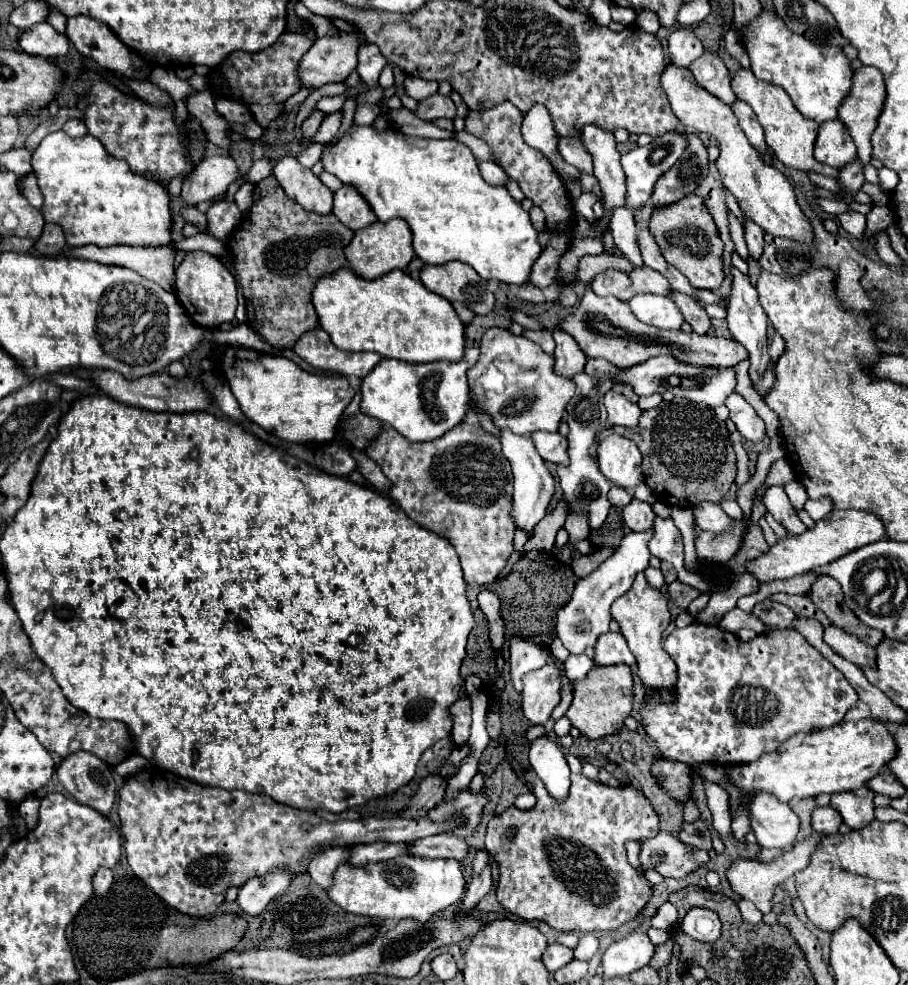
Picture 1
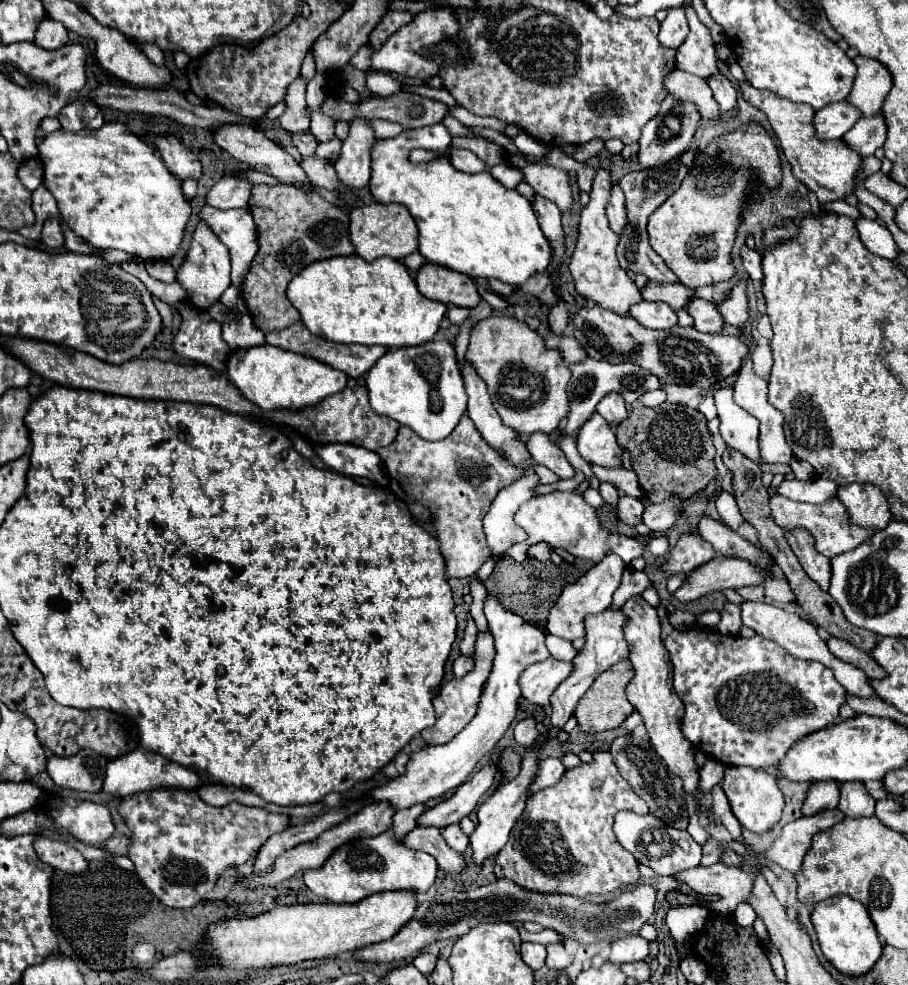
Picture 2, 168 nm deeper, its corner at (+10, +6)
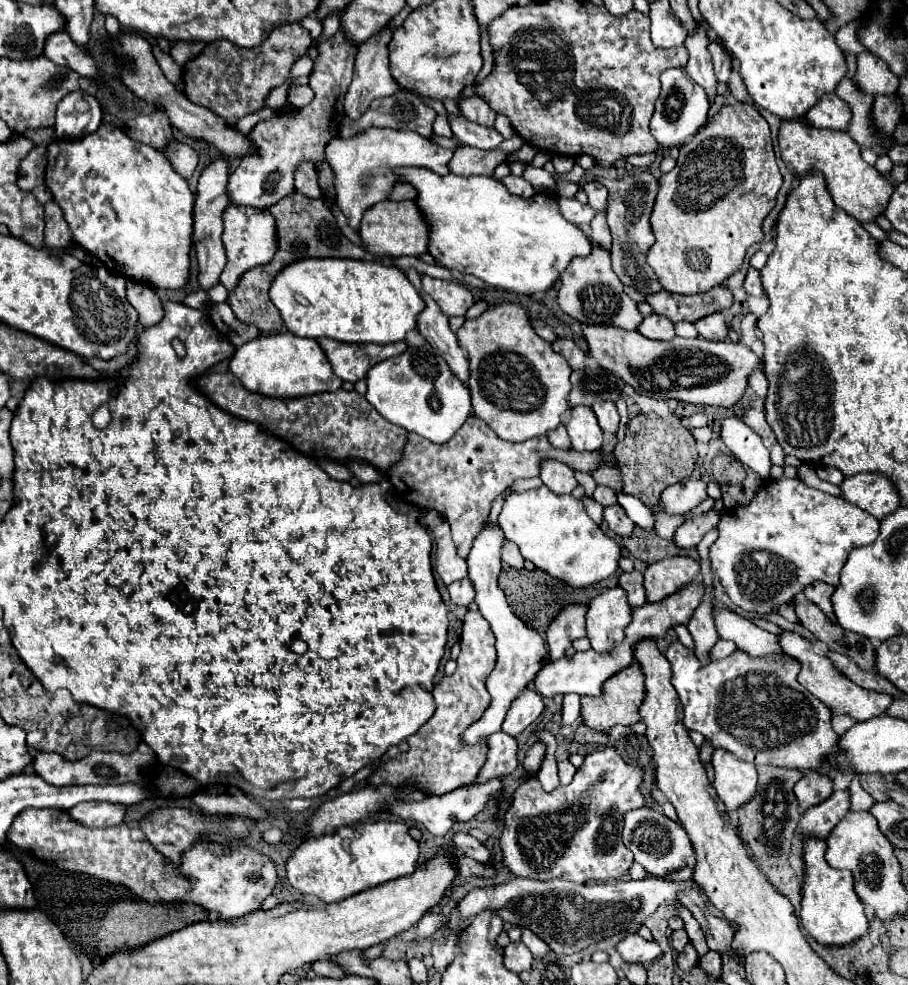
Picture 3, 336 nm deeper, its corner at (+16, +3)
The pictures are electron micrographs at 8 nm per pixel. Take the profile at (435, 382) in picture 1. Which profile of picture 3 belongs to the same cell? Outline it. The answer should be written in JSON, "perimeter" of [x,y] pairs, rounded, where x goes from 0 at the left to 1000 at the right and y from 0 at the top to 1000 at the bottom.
{"perimeter":[[[467,348],[460,354],[449,352],[445,358],[419,366],[405,377],[403,389],[403,405],[423,425],[469,444],[476,450],[491,450],[520,421],[518,395],[502,387],[502,381],[493,375],[489,362],[474,348]]]}

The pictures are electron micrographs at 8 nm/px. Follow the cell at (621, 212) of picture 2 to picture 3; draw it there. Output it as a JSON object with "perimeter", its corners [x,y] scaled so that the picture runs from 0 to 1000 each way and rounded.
{"perimeter":[[[650,184],[643,188],[643,194],[648,198],[648,206],[656,216],[665,216],[670,212],[670,192],[661,188],[659,184]]]}

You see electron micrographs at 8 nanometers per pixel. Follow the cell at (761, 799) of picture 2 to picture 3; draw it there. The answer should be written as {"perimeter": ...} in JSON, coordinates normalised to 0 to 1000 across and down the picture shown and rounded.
{"perimeter":[[[786,760],[784,769],[786,777],[786,801],[793,813],[800,817],[800,823],[813,823],[817,817],[826,815],[833,807],[833,791],[835,785],[830,777],[824,777],[806,764],[797,764]]]}

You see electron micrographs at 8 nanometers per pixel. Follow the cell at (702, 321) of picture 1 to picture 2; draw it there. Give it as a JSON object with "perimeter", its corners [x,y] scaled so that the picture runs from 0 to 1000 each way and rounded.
{"perimeter":[[[764,303],[758,309],[758,319],[764,323],[764,333],[771,337],[795,337],[797,331],[797,323],[791,317],[791,311],[786,307],[773,305],[773,303]]]}

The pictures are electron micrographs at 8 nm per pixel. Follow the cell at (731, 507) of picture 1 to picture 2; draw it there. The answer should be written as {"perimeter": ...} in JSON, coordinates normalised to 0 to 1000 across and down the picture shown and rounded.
{"perimeter":[[[791,499],[789,502],[789,516],[791,516],[791,522],[795,524],[795,528],[806,536],[806,538],[813,538],[813,534],[819,530],[815,518],[813,518],[813,512],[808,508],[806,502],[802,499]]]}

